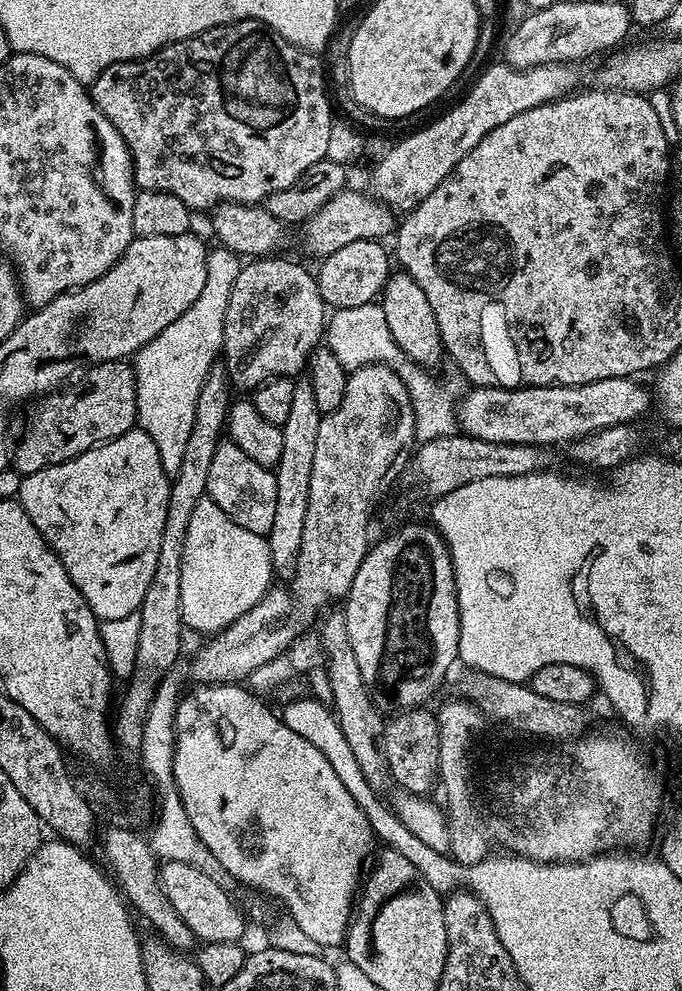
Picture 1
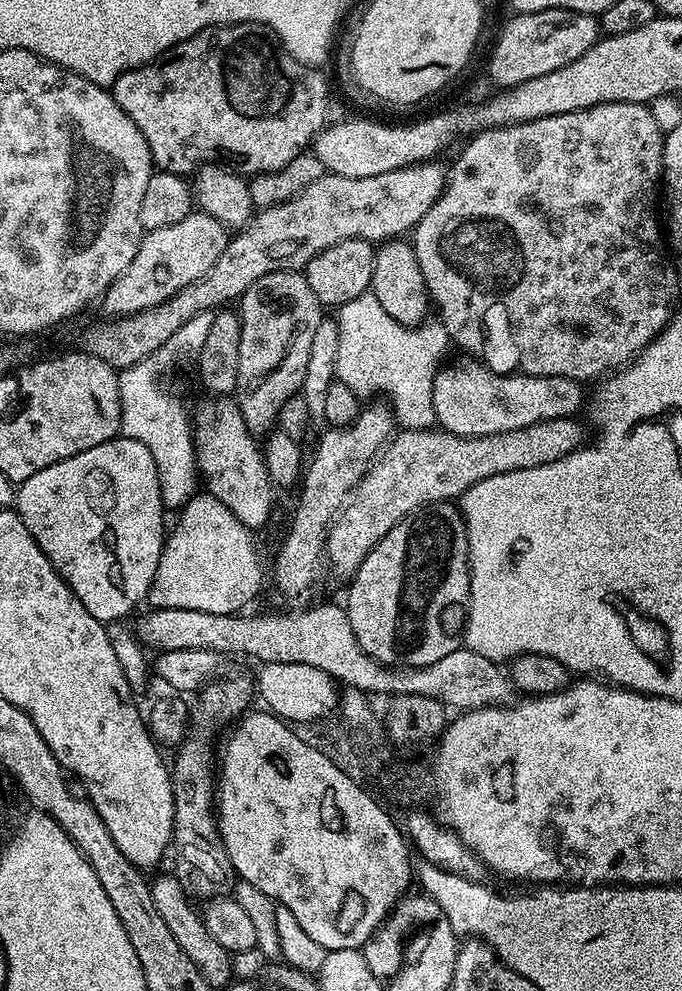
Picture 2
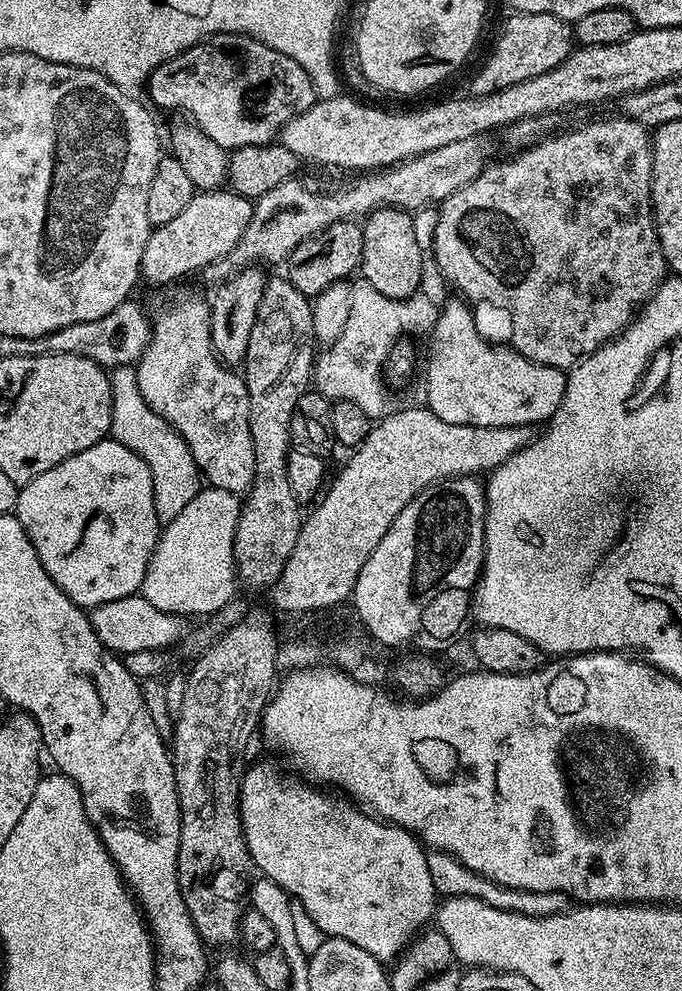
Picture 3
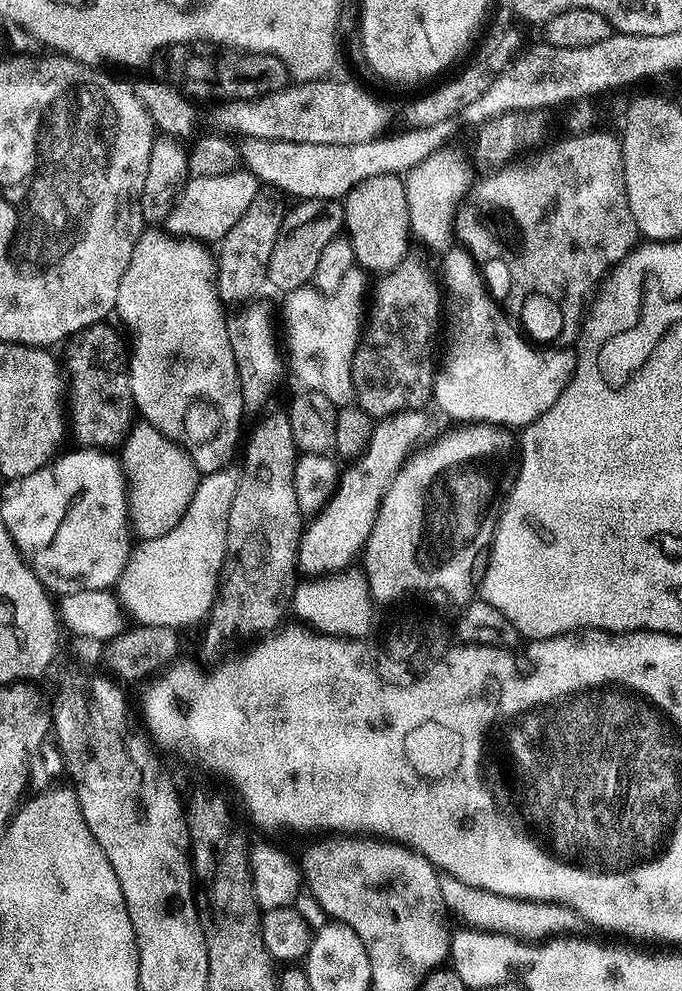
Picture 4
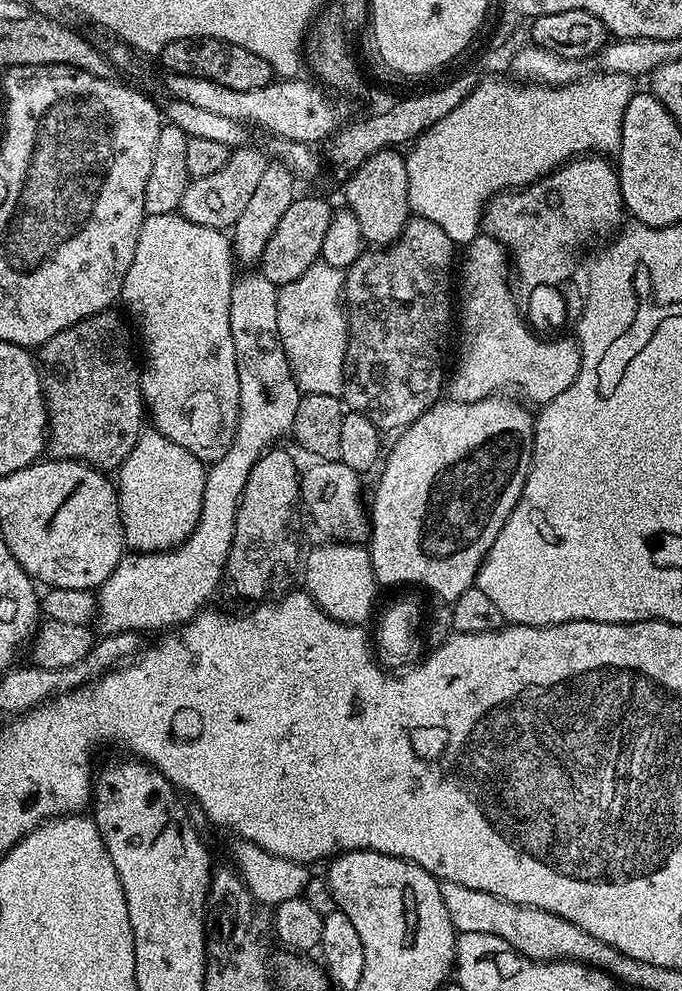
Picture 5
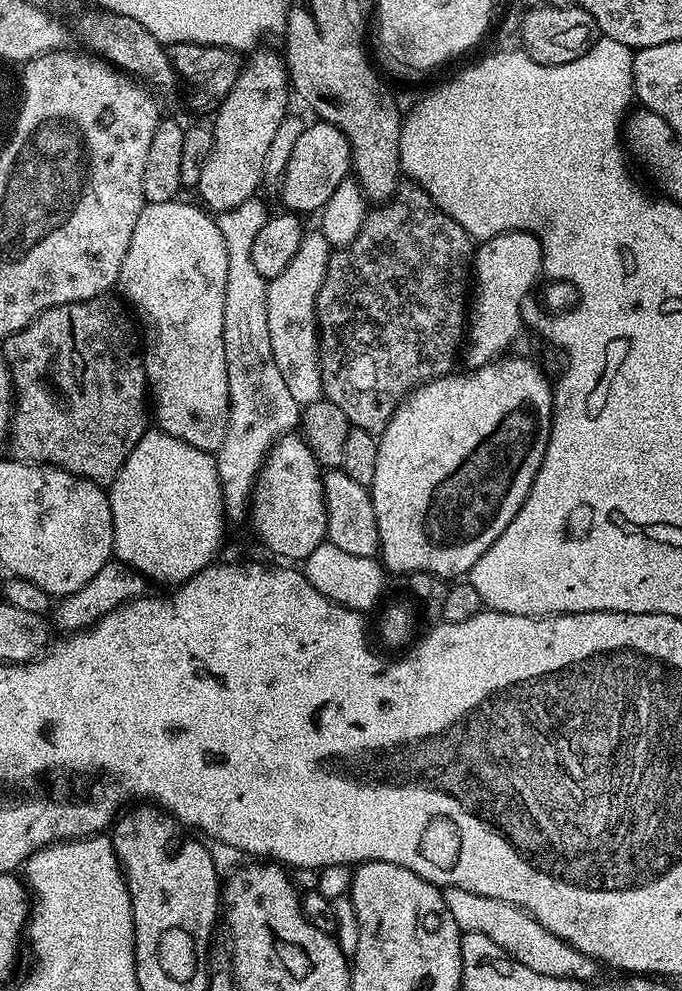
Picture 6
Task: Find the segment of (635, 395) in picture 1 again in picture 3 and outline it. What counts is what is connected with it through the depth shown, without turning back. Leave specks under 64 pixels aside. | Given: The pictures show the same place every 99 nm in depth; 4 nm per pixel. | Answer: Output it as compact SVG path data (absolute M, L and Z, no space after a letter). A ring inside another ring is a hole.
M455 298L448 305L441 307L436 313L436 321L432 327L428 340L428 369L424 372L424 392L428 395L426 407L434 414L442 418L445 422L469 424L470 426L492 426L492 427L518 427L520 425L540 426L543 425L558 410L562 402L562 394L566 390L568 377L565 369L546 366L545 364L536 364L533 360L527 360L522 354L518 354L512 348L507 346L497 346L490 340L478 334L478 326L472 321L472 309L463 299Z

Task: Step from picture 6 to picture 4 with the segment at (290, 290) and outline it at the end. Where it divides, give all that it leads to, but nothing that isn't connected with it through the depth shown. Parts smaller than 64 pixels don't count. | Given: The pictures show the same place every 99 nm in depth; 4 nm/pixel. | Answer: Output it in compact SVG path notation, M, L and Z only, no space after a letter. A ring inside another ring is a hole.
M354 266L346 270L339 286L327 294L319 287L305 286L283 297L288 350L292 354L292 372L300 383L299 387L326 394L326 398L337 406L353 403L356 398L352 359L362 343L362 329L366 324L366 293L370 288L364 276L365 269Z

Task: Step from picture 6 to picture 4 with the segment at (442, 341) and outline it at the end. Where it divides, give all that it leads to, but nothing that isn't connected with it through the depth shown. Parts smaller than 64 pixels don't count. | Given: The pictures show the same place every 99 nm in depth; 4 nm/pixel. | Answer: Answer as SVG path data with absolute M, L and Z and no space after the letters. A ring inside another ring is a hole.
M409 258L392 272L385 272L370 292L370 307L366 312L366 327L362 343L352 359L352 377L356 387L355 403L373 418L396 415L402 411L423 409L432 400L432 387L438 367L436 331L442 328L442 288L432 272L420 260Z

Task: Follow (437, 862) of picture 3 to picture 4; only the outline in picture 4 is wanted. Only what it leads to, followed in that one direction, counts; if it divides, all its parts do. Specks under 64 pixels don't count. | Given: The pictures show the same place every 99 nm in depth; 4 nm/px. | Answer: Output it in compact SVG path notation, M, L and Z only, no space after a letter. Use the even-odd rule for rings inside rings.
M440 876L442 902L449 913L460 919L461 925L477 928L483 932L498 932L503 936L513 936L515 940L543 942L553 936L570 936L582 928L580 915L564 904L547 904L544 900L519 900L490 890L466 886L453 876Z

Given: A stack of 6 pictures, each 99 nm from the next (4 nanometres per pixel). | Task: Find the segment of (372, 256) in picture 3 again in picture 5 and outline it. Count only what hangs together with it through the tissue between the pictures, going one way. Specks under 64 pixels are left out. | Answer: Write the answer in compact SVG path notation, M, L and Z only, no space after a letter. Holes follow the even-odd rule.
M395 147L379 148L366 158L355 172L347 177L344 200L347 211L358 218L362 230L362 241L368 246L387 246L393 244L400 231L410 219L408 206L408 179L406 178L406 159L400 156Z

